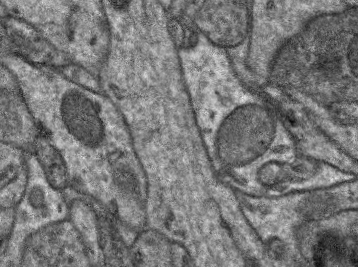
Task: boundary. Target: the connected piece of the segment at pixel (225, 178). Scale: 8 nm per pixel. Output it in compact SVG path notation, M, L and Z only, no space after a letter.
M197 32L197 42L190 48L178 48L183 82L189 94L190 103L205 145L209 161L216 177L235 191L241 191L254 197L280 197L292 192L317 189L309 185L283 185L282 181L266 186L259 180L259 170L269 162L284 164L298 156L296 139L285 128L274 104L263 95L245 87L234 73L226 49L213 44L205 34Z

